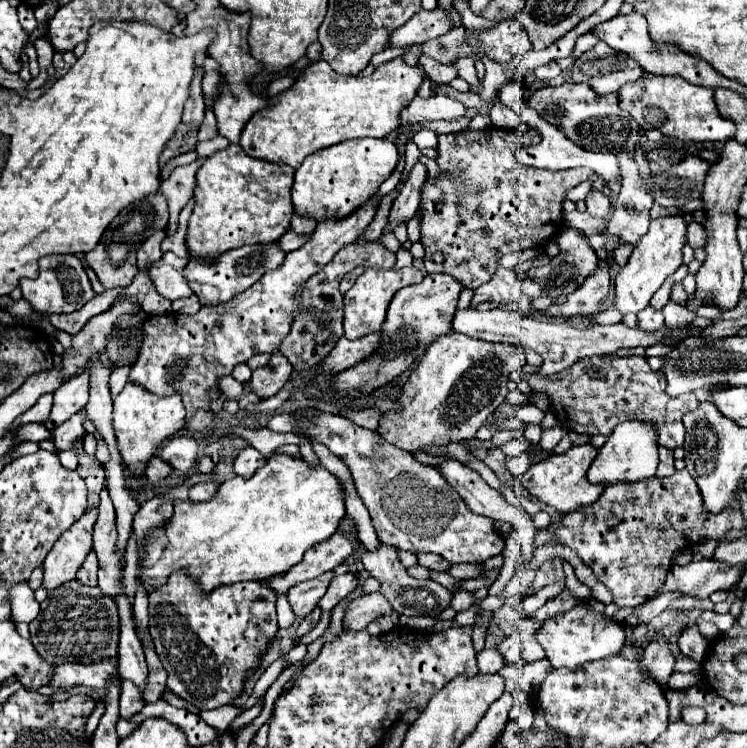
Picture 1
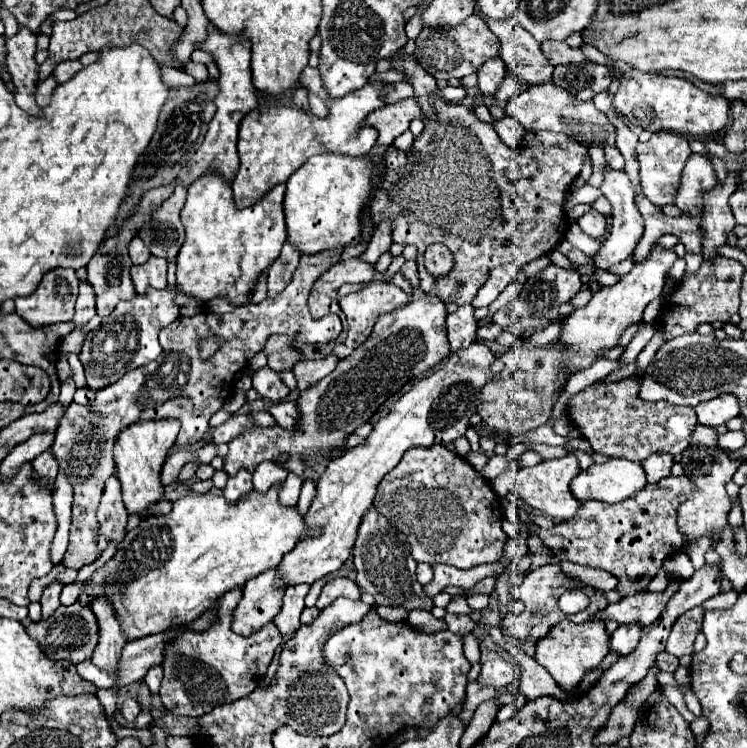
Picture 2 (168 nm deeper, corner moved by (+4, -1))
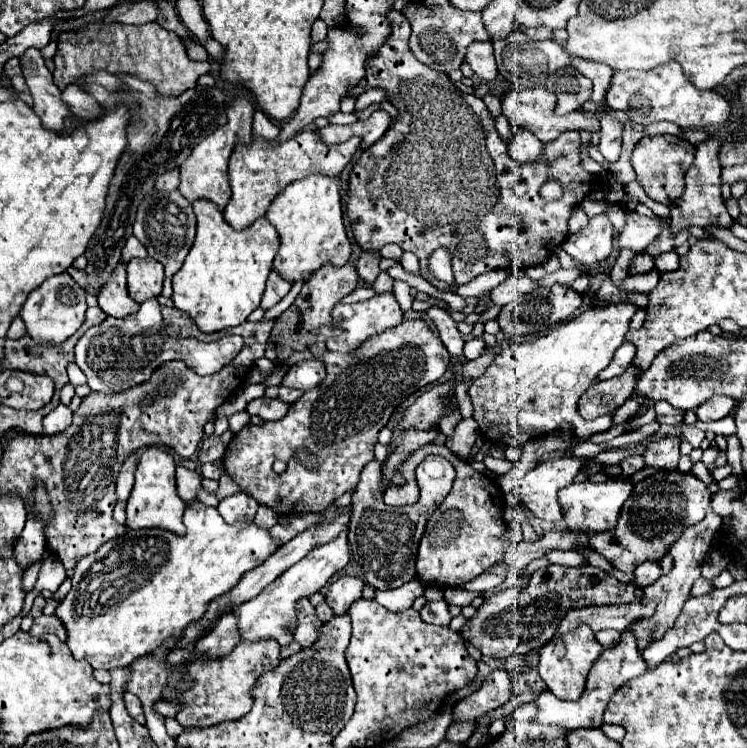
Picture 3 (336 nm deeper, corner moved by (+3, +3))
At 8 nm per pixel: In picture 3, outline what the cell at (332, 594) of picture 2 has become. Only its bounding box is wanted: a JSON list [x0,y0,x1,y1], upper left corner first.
[325,576,365,614]

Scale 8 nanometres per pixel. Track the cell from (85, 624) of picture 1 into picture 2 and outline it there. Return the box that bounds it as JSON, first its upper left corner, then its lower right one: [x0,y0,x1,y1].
[26,602,98,664]

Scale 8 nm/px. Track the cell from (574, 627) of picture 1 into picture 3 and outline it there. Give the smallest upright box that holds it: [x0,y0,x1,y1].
[537,626,603,700]

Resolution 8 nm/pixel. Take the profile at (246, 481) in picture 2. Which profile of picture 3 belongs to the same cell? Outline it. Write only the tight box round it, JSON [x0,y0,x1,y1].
[217,492,259,524]

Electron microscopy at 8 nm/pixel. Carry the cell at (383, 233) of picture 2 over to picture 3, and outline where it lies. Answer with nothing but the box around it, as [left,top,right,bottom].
[357,254,379,284]

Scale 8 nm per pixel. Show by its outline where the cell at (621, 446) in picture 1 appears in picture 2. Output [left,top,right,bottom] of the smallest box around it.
[570,458,646,504]

